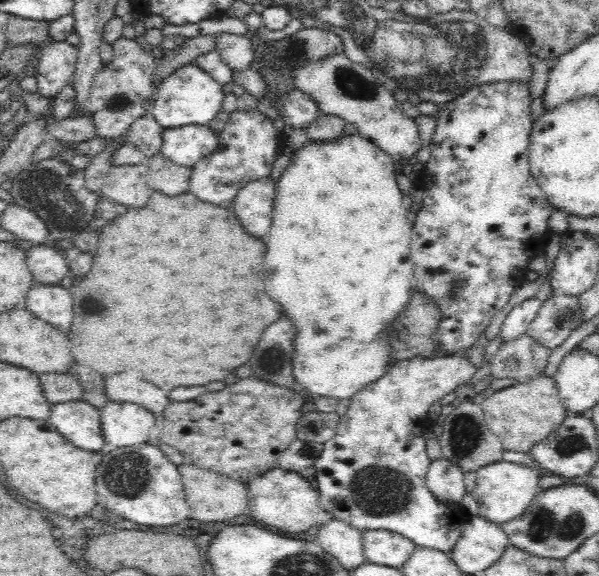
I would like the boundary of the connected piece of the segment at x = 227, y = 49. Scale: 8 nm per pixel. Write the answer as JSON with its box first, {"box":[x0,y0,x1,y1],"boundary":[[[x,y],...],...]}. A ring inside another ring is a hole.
{"box":[217,33,255,72],"boundary":[[[220,33],[217,36],[217,50],[224,63],[227,63],[234,72],[244,71],[255,65],[254,44],[246,36]]]}

